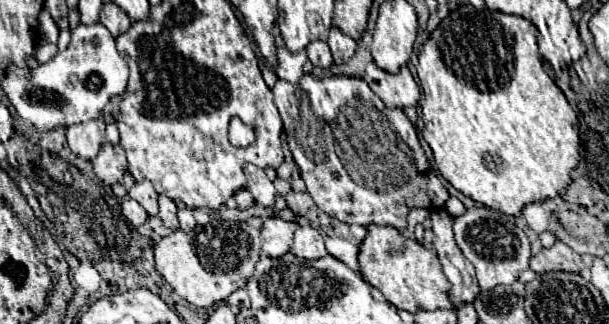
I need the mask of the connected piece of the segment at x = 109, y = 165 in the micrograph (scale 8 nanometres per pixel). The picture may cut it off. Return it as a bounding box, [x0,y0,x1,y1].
[92,142,126,186]

